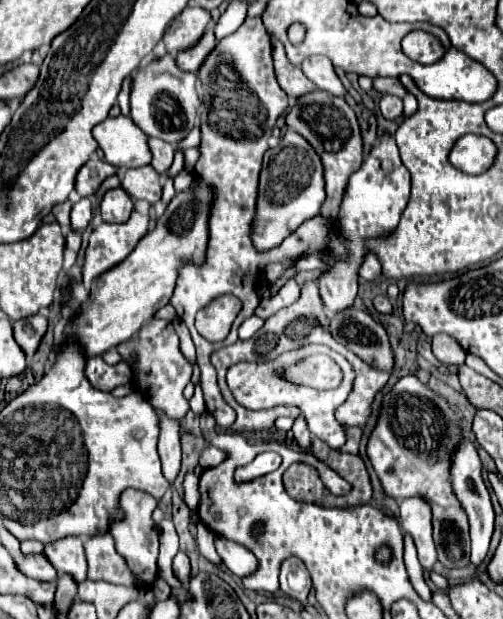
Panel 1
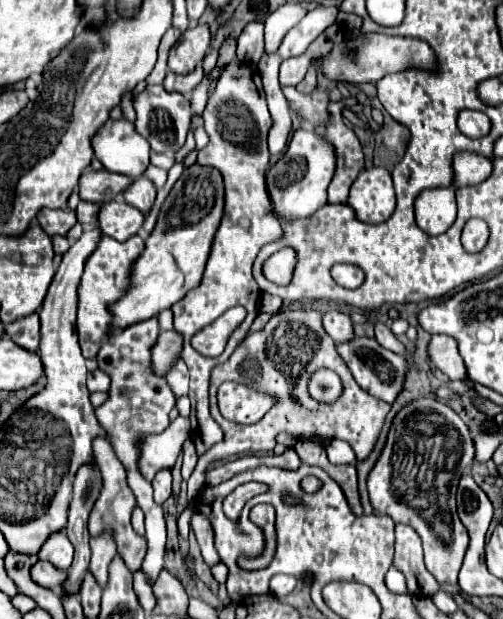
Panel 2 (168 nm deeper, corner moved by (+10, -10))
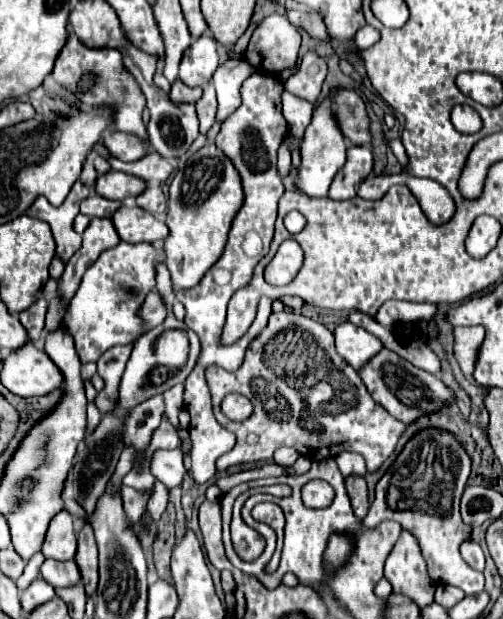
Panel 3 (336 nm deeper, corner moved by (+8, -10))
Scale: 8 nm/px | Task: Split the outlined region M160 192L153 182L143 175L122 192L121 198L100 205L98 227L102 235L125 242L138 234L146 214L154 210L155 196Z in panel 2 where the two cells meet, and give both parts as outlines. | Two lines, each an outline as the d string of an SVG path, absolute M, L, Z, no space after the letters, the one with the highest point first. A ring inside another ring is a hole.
M142 175L134 179L133 184L122 192L121 198L124 199L124 202L147 214L150 210L154 210L153 202L157 195L160 196L160 192L153 182Z
M118 198L100 205L98 227L102 235L110 236L118 242L125 242L138 234L145 222L146 214L131 204Z

